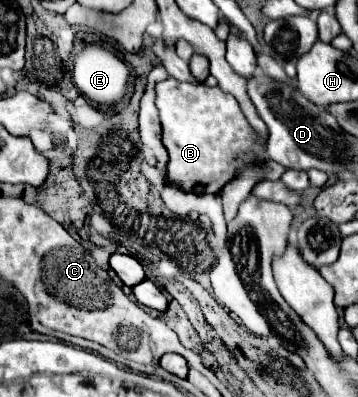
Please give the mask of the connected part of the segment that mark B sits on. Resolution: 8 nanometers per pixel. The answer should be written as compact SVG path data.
M167 78L163 82L155 84L155 106L159 110L161 126L163 126L163 146L169 152L169 164L167 164L167 176L171 182L181 184L185 192L193 194L217 194L227 182L235 178L237 172L245 170L249 164L259 164L267 160L265 156L265 144L255 142L255 134L251 126L247 124L237 100L223 92L221 88L209 88L205 84L189 84L179 82L173 78Z

